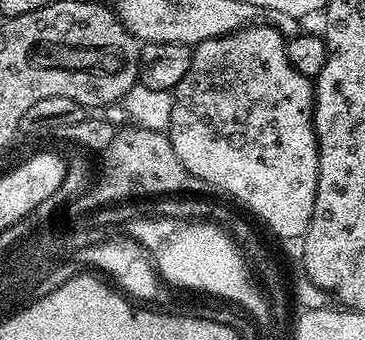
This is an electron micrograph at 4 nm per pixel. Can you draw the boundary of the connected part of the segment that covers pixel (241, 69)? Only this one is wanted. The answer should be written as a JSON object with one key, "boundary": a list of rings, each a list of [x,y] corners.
{"boundary":[[[270,23],[259,24],[246,25],[244,29],[238,29],[236,33],[209,39],[194,46],[189,71],[185,79],[181,79],[179,86],[173,90],[175,102],[169,136],[173,143],[173,151],[177,151],[177,159],[181,159],[181,163],[185,163],[185,167],[193,175],[197,175],[197,179],[209,183],[212,190],[219,192],[220,189],[221,192],[228,193],[233,200],[240,201],[248,209],[244,209],[248,214],[254,215],[264,226],[267,224],[277,236],[299,239],[307,232],[309,223],[313,219],[313,203],[317,195],[317,179],[319,178],[319,140],[315,138],[315,87],[312,78],[301,75],[293,67],[293,63],[289,63],[288,38]]]}

